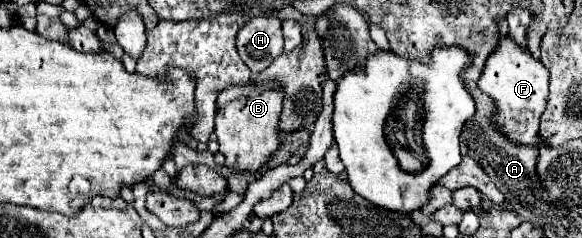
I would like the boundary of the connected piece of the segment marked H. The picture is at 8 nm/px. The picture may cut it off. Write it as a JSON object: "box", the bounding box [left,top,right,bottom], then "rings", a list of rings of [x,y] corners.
{"box":[235,17,283,75],"rings":[[[273,17],[249,19],[239,29],[235,45],[239,49],[239,57],[251,69],[251,73],[259,75],[283,51],[281,21]]]}

